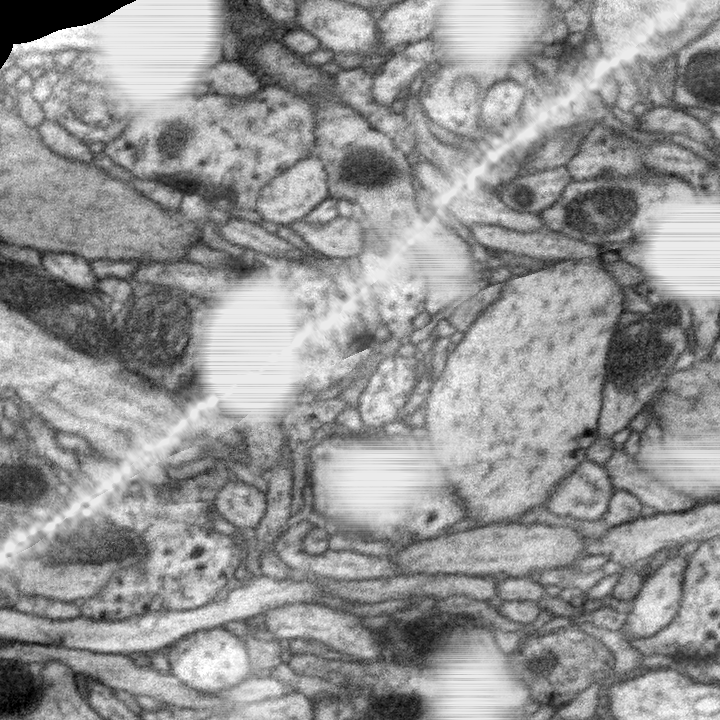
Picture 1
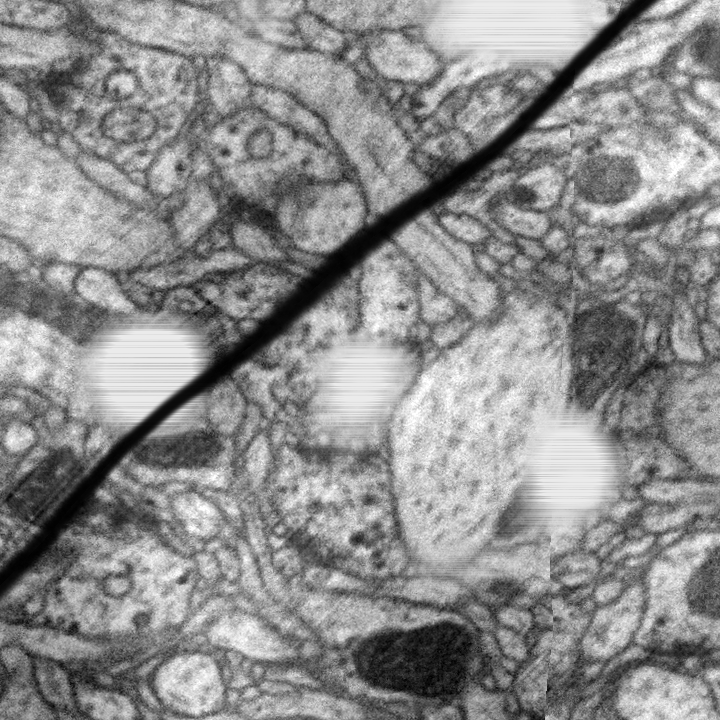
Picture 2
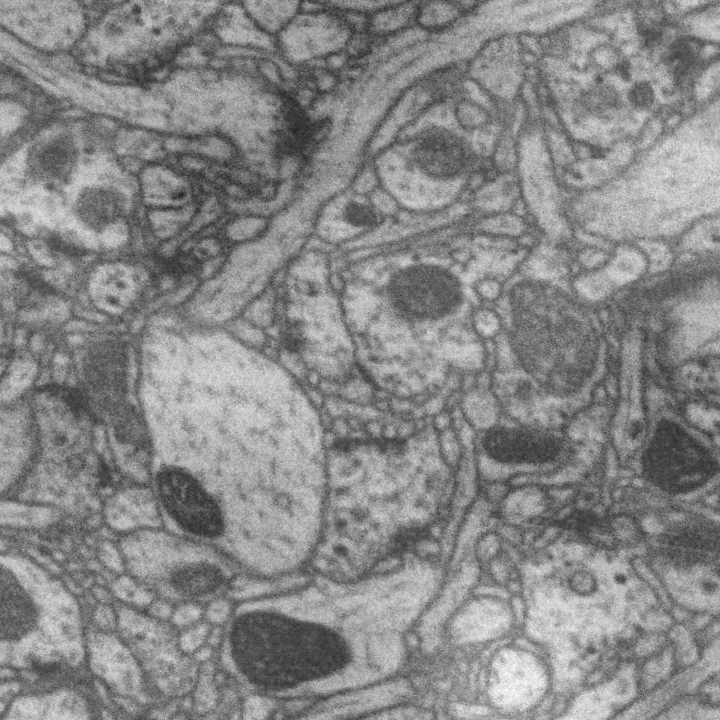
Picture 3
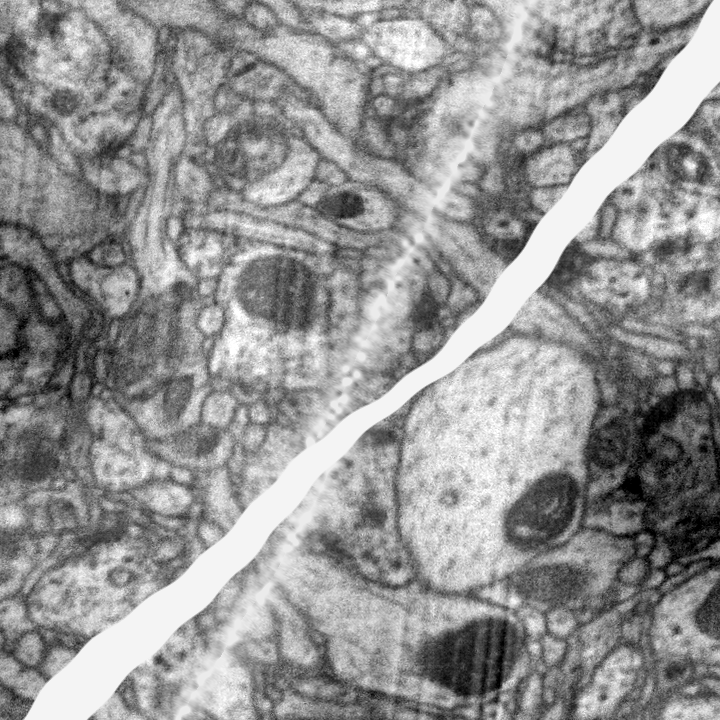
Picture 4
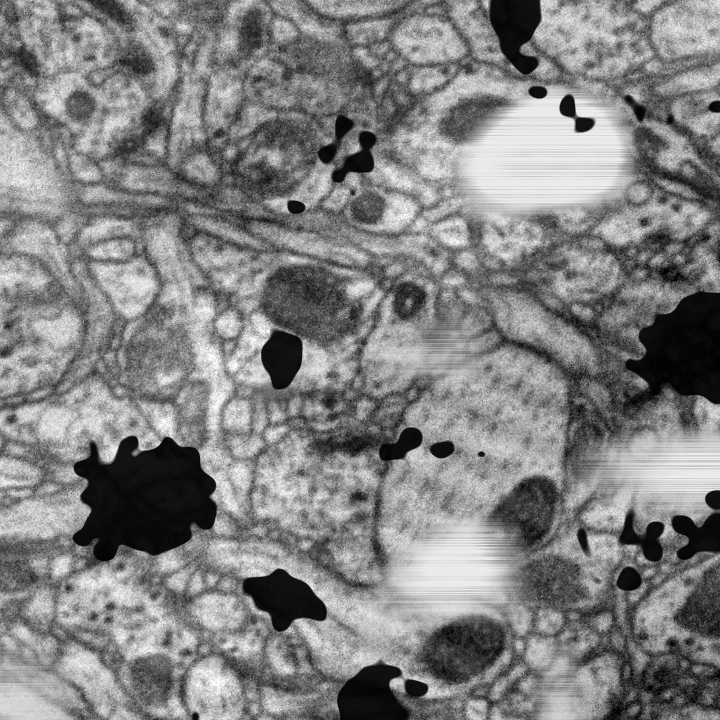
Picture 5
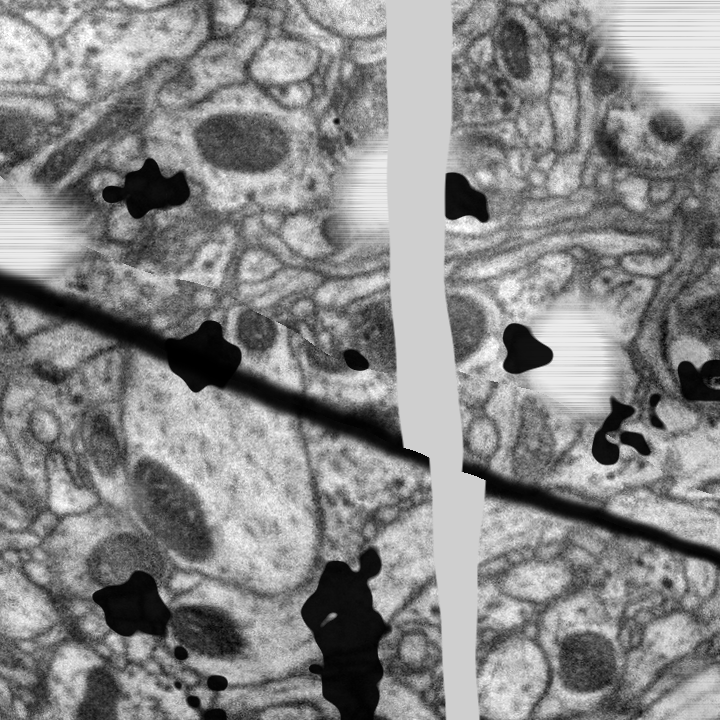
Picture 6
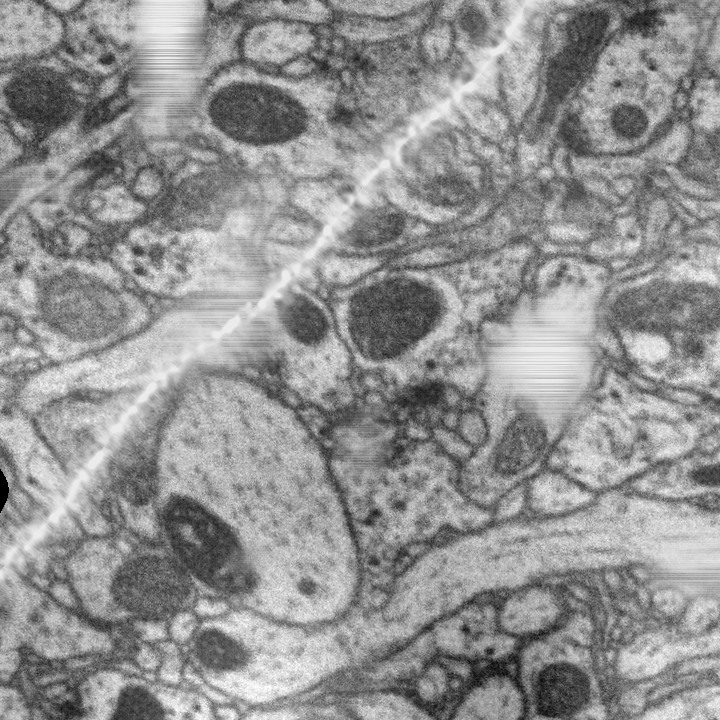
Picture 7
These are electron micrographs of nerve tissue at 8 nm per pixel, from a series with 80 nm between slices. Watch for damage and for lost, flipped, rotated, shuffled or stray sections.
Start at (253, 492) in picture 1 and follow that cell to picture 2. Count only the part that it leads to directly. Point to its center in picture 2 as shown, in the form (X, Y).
(203, 519)

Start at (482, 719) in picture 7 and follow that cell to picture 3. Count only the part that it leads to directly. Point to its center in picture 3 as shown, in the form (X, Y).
(518, 680)

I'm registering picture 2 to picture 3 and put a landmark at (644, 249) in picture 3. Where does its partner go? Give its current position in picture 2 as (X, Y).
(80, 272)

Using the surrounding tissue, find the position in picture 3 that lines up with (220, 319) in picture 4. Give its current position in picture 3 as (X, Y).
(478, 324)

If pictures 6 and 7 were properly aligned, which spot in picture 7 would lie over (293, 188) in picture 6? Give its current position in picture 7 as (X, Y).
(306, 157)

